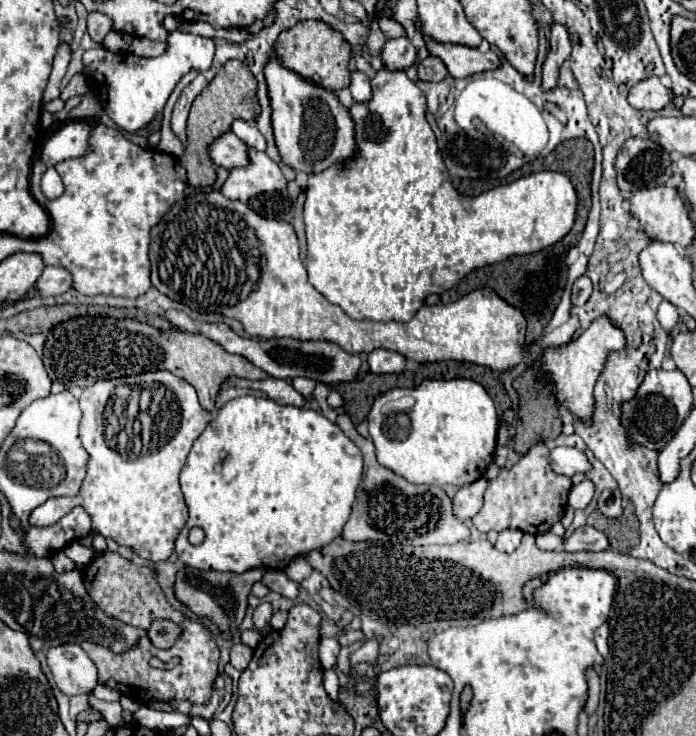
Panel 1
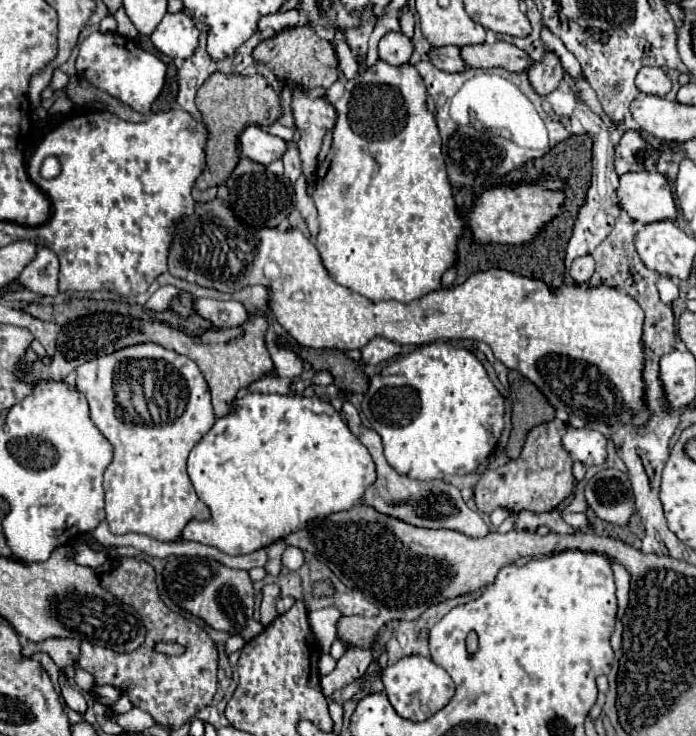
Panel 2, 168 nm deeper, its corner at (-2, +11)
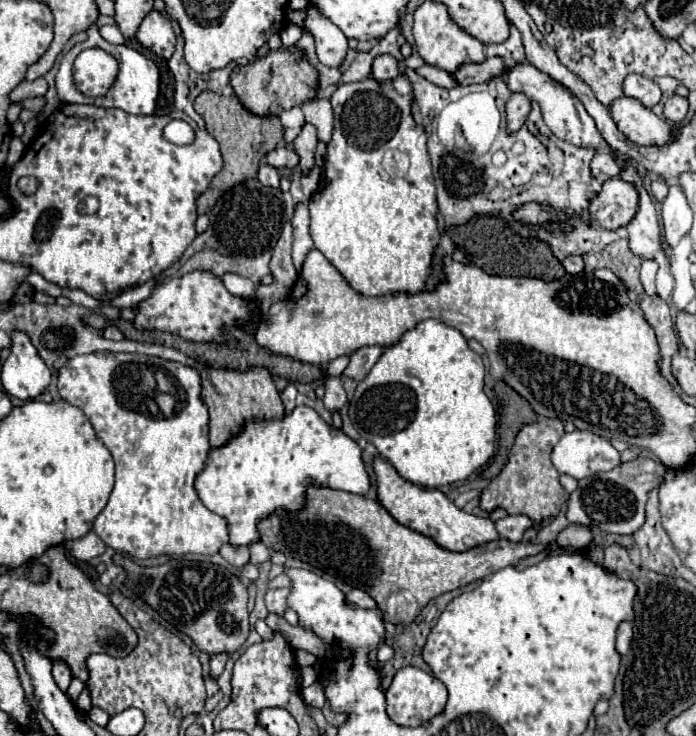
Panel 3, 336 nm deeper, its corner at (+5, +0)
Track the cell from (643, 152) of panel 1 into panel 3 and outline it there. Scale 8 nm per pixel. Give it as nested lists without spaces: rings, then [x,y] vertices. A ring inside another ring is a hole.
[[[598,152],[592,160],[592,176],[598,178],[600,182],[606,182],[610,178],[616,178],[620,176],[622,172],[622,166],[616,162],[614,154],[608,154],[608,152]]]

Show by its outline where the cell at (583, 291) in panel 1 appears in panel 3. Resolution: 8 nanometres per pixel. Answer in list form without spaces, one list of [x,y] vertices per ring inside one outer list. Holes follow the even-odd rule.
[[[568,256],[568,260],[564,260],[562,266],[566,268],[568,274],[580,274],[584,270],[584,262],[580,256]]]

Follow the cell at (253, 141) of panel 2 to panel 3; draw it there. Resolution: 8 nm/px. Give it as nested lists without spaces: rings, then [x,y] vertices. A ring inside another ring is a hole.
[[[278,146],[274,148],[272,152],[266,154],[266,162],[274,168],[292,168],[298,164],[296,160],[296,152],[294,150],[288,150],[286,146]]]

